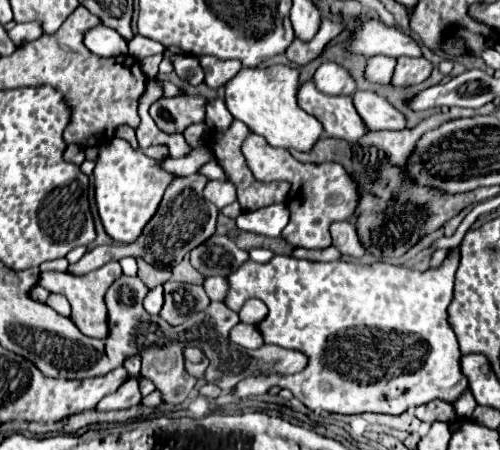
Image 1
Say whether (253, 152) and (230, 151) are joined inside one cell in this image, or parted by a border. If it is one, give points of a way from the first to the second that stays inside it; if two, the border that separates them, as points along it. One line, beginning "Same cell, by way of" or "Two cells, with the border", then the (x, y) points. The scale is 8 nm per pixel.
Two cells, with the border (251, 133), (244, 140), (241, 147), (247, 167), (252, 171), (257, 181), (267, 183), (275, 181), (289, 182), (290, 191), (288, 195)

